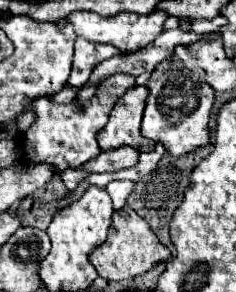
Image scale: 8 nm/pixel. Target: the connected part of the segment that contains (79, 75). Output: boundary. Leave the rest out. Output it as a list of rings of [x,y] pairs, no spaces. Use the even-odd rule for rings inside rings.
[[[82,37],[76,39],[76,61],[72,65],[72,75],[68,79],[70,85],[82,85],[88,81],[90,77],[90,71],[94,69],[96,63],[116,55],[118,49],[114,45],[104,45],[104,43],[90,43]]]

